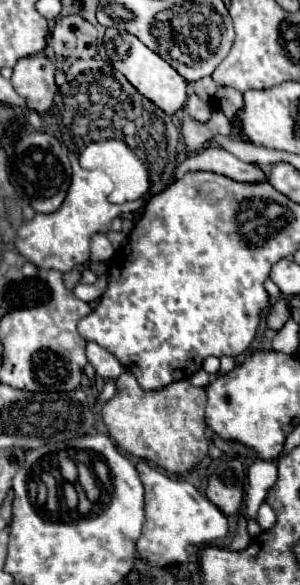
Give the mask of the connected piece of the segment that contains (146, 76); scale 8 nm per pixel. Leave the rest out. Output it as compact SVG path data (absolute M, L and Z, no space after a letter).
M107 29L105 39L103 39L103 47L101 47L103 55L111 61L111 65L121 71L127 81L141 93L145 95L149 101L153 101L159 109L163 109L167 115L175 115L183 105L185 105L185 89L187 89L187 81L167 63L163 61L155 51L151 51L149 47L145 47L135 35L127 33L127 31L117 31L117 29Z

